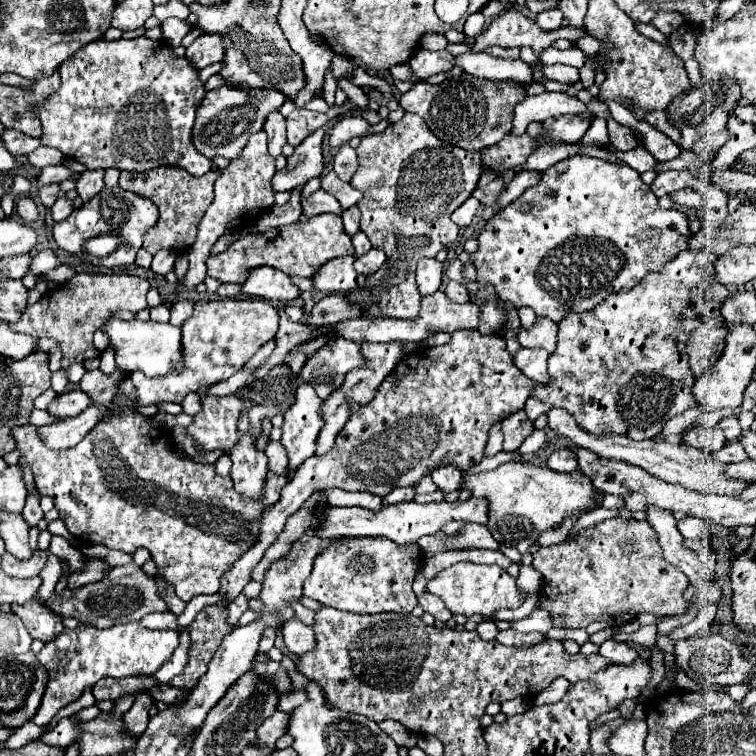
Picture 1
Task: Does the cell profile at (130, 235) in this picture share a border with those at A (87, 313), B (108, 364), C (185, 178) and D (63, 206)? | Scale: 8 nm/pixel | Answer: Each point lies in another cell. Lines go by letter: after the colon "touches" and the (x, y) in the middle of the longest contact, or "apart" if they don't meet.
A: touches (109, 270)
B: apart
C: touches (152, 203)
D: touches (67, 217)

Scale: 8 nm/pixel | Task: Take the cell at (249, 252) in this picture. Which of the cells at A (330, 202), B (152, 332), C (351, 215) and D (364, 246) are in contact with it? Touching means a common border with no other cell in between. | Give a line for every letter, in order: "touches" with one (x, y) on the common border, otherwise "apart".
A: touches (325, 213)
B: apart
C: touches (344, 228)
D: touches (353, 246)

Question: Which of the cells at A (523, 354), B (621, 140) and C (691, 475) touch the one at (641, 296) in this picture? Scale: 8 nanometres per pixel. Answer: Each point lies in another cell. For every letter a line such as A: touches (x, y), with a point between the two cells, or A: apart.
A: touches (547, 371)
B: apart
C: touches (594, 432)

